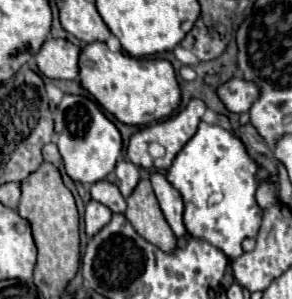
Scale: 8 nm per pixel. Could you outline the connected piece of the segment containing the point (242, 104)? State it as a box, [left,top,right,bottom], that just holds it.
[217,78,259,114]

